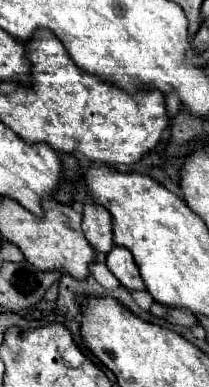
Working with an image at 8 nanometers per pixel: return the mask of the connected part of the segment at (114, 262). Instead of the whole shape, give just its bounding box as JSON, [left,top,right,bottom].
[106,246,144,292]

